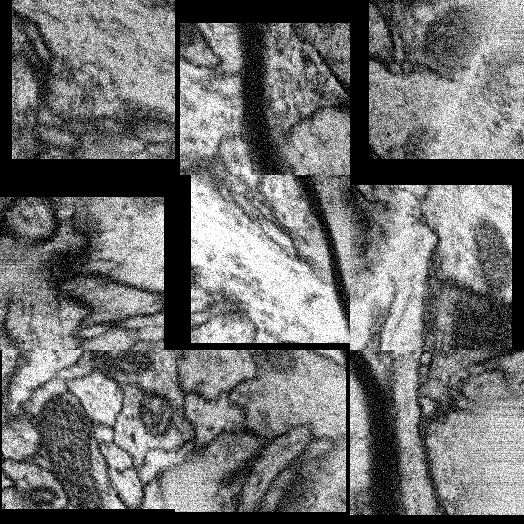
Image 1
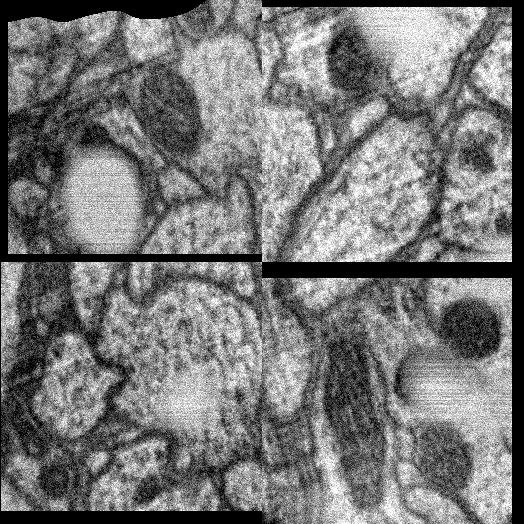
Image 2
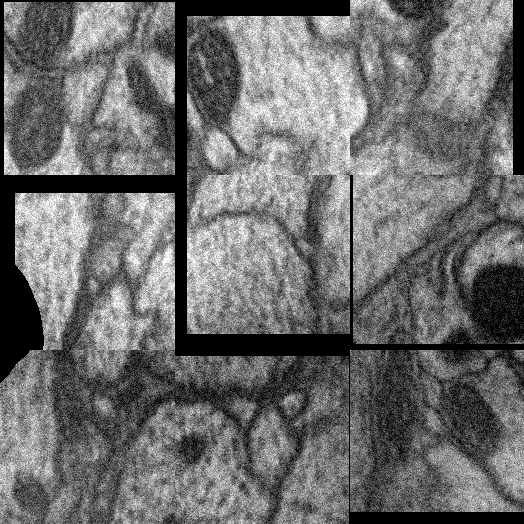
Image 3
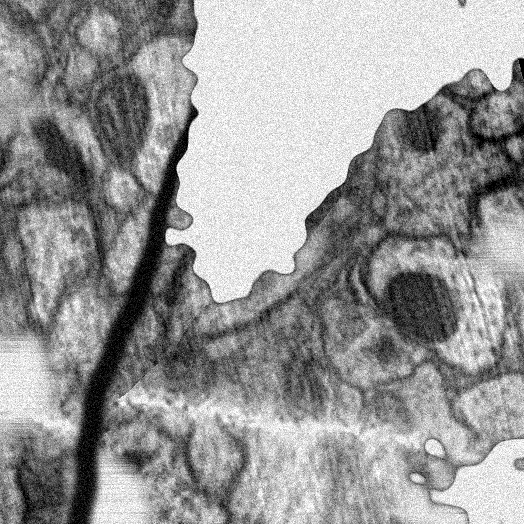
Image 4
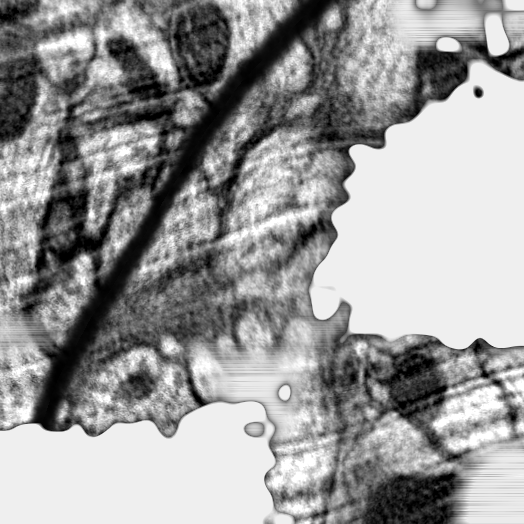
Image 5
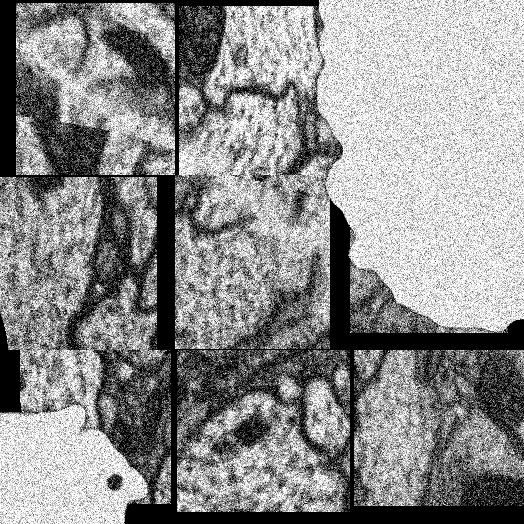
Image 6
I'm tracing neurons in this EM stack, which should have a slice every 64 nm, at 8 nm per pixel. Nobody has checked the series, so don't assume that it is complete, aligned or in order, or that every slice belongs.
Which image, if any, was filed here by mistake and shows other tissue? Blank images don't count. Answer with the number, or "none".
1

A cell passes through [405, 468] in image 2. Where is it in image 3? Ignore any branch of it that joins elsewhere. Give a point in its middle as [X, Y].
[434, 424]

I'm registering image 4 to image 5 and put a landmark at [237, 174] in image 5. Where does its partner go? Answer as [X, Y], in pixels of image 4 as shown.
[180, 273]

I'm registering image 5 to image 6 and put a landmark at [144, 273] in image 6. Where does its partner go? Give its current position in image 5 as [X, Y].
[99, 242]

